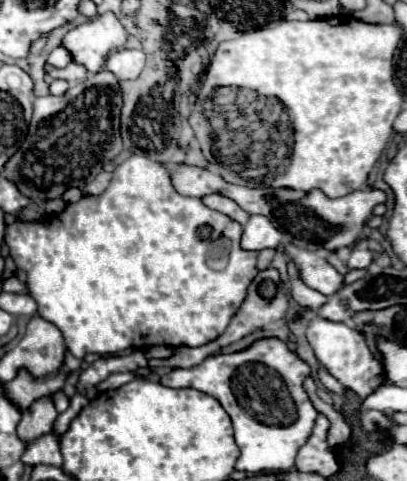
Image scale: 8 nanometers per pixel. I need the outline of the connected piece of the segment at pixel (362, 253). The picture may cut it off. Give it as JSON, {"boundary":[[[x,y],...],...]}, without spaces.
{"boundary":[[[358,248],[352,250],[350,260],[348,260],[348,268],[366,268],[372,262],[372,252],[368,248]]]}

